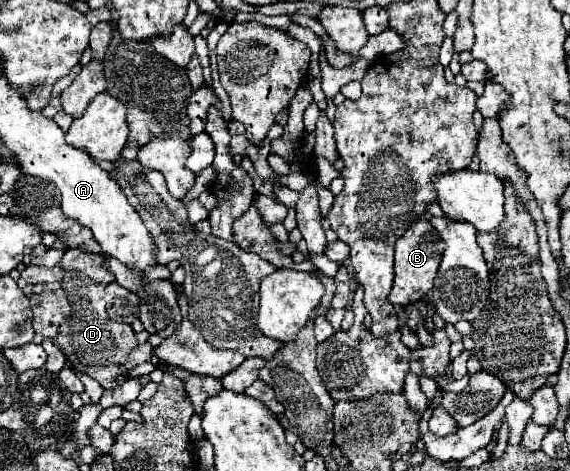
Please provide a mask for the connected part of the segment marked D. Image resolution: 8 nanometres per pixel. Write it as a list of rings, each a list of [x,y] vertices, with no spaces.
[[[66,249],[60,263],[56,263],[52,269],[40,265],[28,265],[18,279],[18,287],[26,293],[34,311],[34,331],[42,337],[48,337],[54,345],[58,345],[74,369],[90,375],[104,389],[114,389],[126,381],[124,361],[128,353],[138,345],[132,327],[110,321],[110,317],[106,315],[104,289],[114,281],[116,279],[108,269],[106,259],[100,253],[86,253],[82,249]]]

